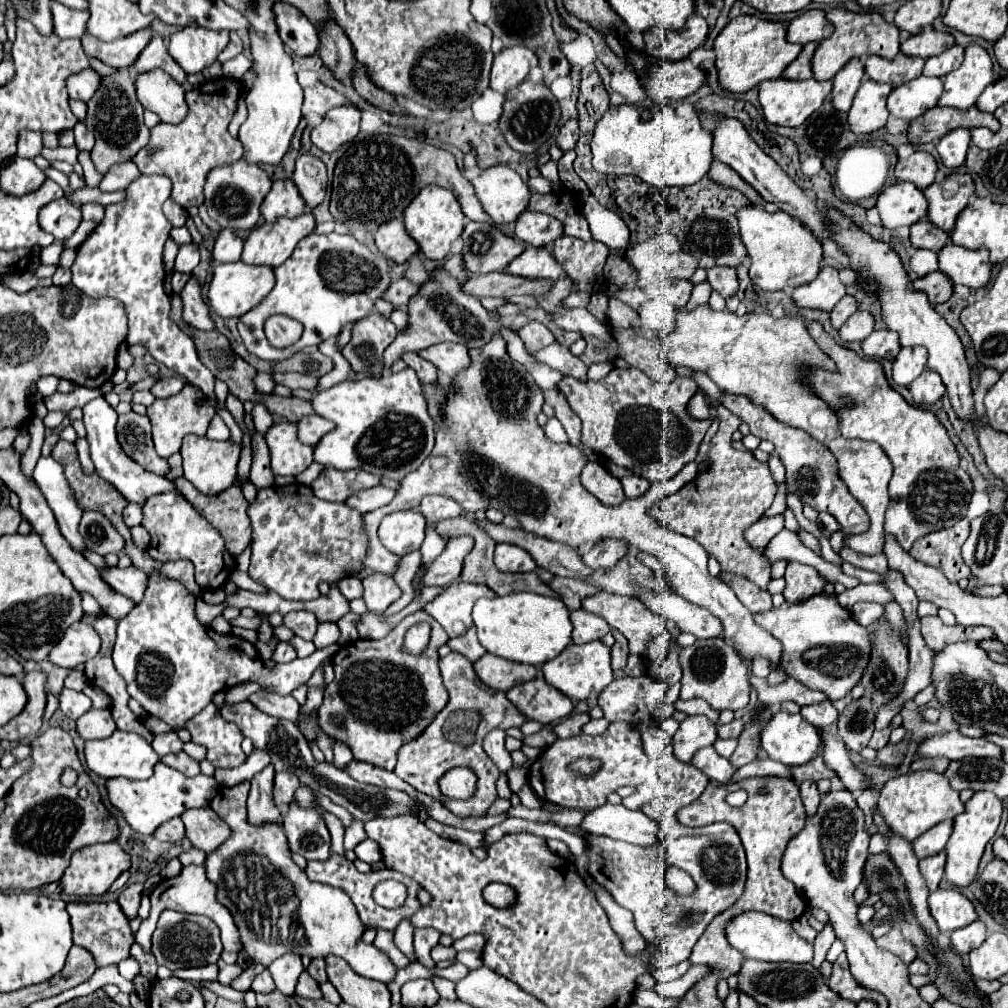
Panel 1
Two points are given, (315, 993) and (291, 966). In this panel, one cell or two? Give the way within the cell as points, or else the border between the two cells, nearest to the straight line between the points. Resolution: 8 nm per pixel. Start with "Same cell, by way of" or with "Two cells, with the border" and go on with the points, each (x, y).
Two cells, with the border (294, 995), (295, 988), (297, 982), (299, 981), (300, 975), (305, 971)

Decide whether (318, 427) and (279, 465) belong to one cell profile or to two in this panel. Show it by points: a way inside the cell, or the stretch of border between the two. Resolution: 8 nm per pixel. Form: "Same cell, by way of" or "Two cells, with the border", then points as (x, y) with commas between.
Two cells, with the border (297, 423), (299, 440), (302, 443), (305, 443), (306, 445), (314, 447)

